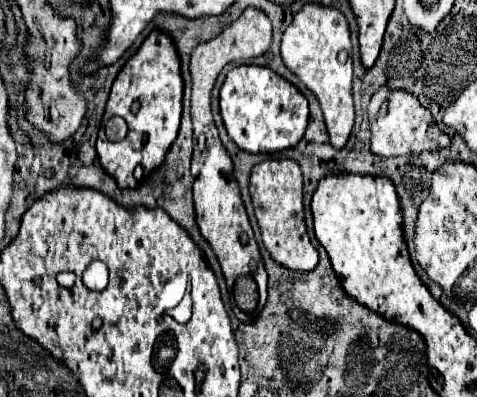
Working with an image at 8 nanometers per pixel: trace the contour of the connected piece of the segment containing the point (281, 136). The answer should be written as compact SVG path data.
M237 66L233 68L219 94L221 116L229 138L245 152L279 152L295 146L309 122L309 104L305 96L285 78L265 66Z

